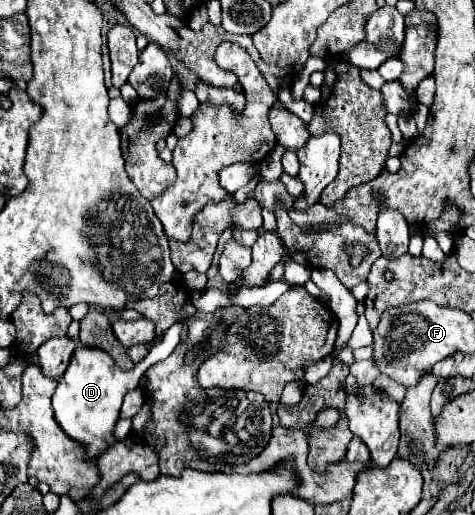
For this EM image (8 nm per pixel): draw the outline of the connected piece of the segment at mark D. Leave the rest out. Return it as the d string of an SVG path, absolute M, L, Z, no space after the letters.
M76 345L66 373L58 379L58 387L52 397L52 407L60 427L64 427L64 431L72 439L86 445L88 457L98 457L108 445L116 441L112 437L112 431L120 415L122 399L128 391L138 387L138 381L146 373L146 369L148 365L140 363L138 371L122 371L116 361L112 361L112 357L102 349Z

